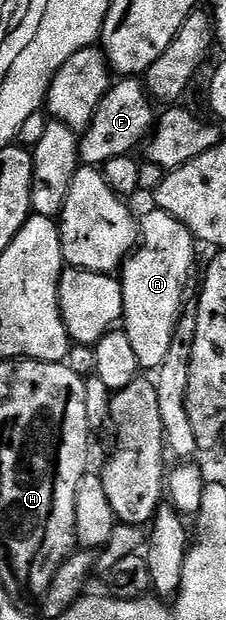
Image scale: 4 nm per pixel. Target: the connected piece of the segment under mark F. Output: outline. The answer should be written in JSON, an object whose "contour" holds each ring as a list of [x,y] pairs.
{"contour":[[[123,76],[112,85],[101,100],[87,130],[79,140],[79,161],[85,166],[101,168],[113,156],[125,156],[146,143],[157,122],[157,110],[147,93],[146,85],[138,77]]]}

